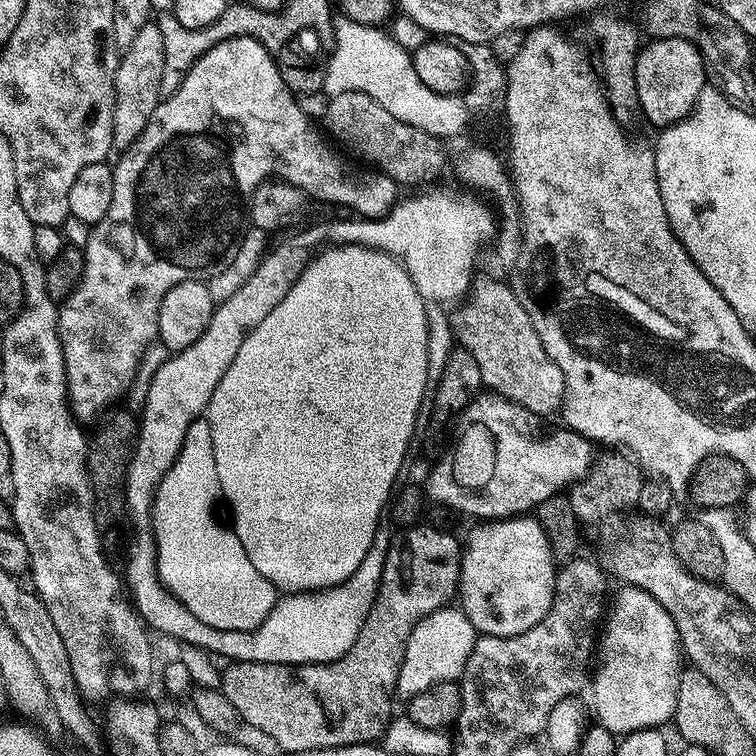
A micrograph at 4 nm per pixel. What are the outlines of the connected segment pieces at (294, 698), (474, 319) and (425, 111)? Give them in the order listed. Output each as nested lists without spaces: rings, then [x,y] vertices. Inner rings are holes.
[[[420,522],[415,526],[405,527],[393,535],[392,544],[389,546],[389,552],[386,554],[386,562],[382,570],[382,578],[380,579],[380,589],[376,595],[374,606],[370,606],[370,614],[366,614],[366,622],[362,622],[362,630],[358,630],[358,638],[354,642],[354,646],[350,646],[350,650],[346,650],[346,654],[342,654],[342,658],[331,660],[329,664],[263,664],[262,662],[238,660],[229,663],[227,665],[228,669],[226,667],[223,669],[222,691],[224,696],[230,698],[230,702],[234,702],[234,710],[238,710],[238,714],[242,714],[242,718],[246,722],[250,722],[250,726],[258,726],[258,730],[262,730],[267,734],[276,743],[277,749],[284,751],[285,748],[288,752],[306,754],[310,750],[318,750],[319,748],[341,748],[344,744],[362,744],[379,737],[383,733],[390,717],[393,715],[393,713],[391,714],[392,696],[395,697],[397,695],[396,683],[398,682],[398,674],[406,654],[406,642],[410,638],[414,626],[418,626],[418,622],[432,612],[451,605],[460,587],[461,541],[459,544],[450,533],[444,532],[448,530],[445,530],[443,527],[425,524]]]
[[[488,278],[485,284],[477,283],[470,295],[457,307],[460,308],[450,320],[450,327],[459,347],[474,354],[478,370],[482,370],[482,385],[495,395],[505,396],[510,402],[548,418],[551,412],[559,413],[564,403],[564,372],[546,354],[530,314],[516,297],[511,283],[503,284],[503,279]]]
[[[347,18],[335,21],[336,48],[326,60],[324,92],[329,97],[347,92],[370,94],[374,102],[386,106],[394,118],[406,122],[431,136],[447,137],[447,124],[458,118],[456,94],[440,100],[440,92],[430,90],[418,78],[409,49],[391,40],[379,27],[359,24]]]

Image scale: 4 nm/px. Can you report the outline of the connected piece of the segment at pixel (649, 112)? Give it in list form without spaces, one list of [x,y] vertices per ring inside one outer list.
[[[652,38],[647,42],[636,53],[638,102],[643,119],[648,119],[656,130],[663,130],[692,113],[698,94],[706,87],[706,69],[699,50],[682,38]]]

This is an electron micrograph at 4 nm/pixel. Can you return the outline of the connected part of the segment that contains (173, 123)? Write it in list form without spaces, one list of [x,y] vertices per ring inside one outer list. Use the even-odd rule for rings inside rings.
[[[241,34],[218,42],[186,74],[186,78],[174,90],[174,94],[164,96],[160,105],[150,114],[150,122],[146,122],[146,130],[142,130],[140,137],[128,148],[119,153],[120,161],[115,161],[112,173],[114,174],[114,198],[110,202],[110,210],[106,210],[106,218],[91,225],[88,236],[88,244],[84,249],[84,273],[82,282],[65,300],[59,305],[60,313],[60,341],[62,342],[62,354],[66,366],[66,382],[68,383],[68,398],[73,412],[77,417],[95,417],[103,413],[113,402],[125,395],[133,385],[136,370],[140,366],[140,359],[144,356],[144,348],[148,348],[158,336],[158,314],[160,303],[164,295],[183,280],[195,280],[213,276],[222,266],[230,266],[234,254],[238,254],[240,237],[246,231],[246,225],[250,220],[249,201],[256,187],[266,179],[276,177],[288,180],[294,186],[298,186],[309,197],[316,200],[325,200],[328,204],[345,204],[357,217],[382,217],[387,215],[394,206],[394,182],[385,172],[381,172],[372,166],[361,166],[359,163],[351,164],[347,155],[339,156],[337,149],[330,143],[329,137],[319,127],[312,125],[310,117],[304,113],[304,108],[299,104],[297,93],[292,92],[282,82],[282,74],[278,74],[278,66],[273,53],[264,47],[263,41],[252,34]]]

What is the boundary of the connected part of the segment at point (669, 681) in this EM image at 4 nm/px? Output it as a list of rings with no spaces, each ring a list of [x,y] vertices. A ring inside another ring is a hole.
[[[631,586],[621,589],[616,597],[611,597],[610,607],[606,612],[606,623],[598,640],[598,663],[590,680],[592,708],[600,719],[597,720],[599,727],[614,734],[627,734],[639,728],[664,726],[667,720],[669,723],[676,715],[676,691],[682,671],[680,636],[676,633],[676,627],[668,611],[646,590]]]

